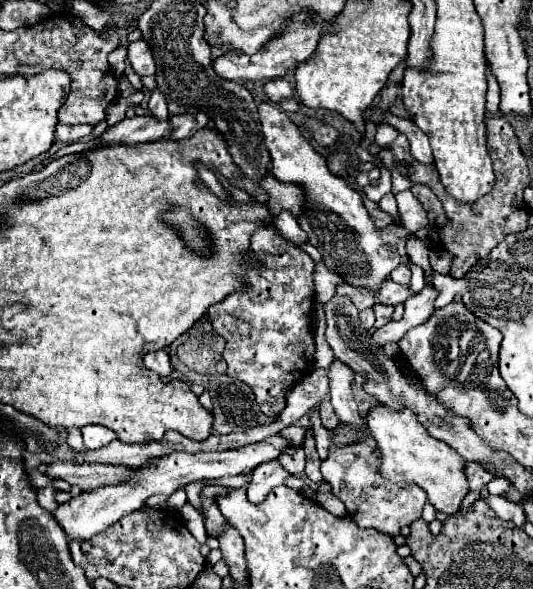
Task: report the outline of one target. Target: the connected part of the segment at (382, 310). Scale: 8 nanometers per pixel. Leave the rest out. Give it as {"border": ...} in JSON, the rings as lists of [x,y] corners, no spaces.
{"border":[[[375,303],[375,307],[373,307],[375,317],[377,317],[377,321],[375,321],[375,329],[377,329],[377,327],[383,327],[385,323],[389,323],[389,319],[391,319],[391,315],[393,315],[393,309],[395,309],[395,307],[391,307],[391,305]]]}

